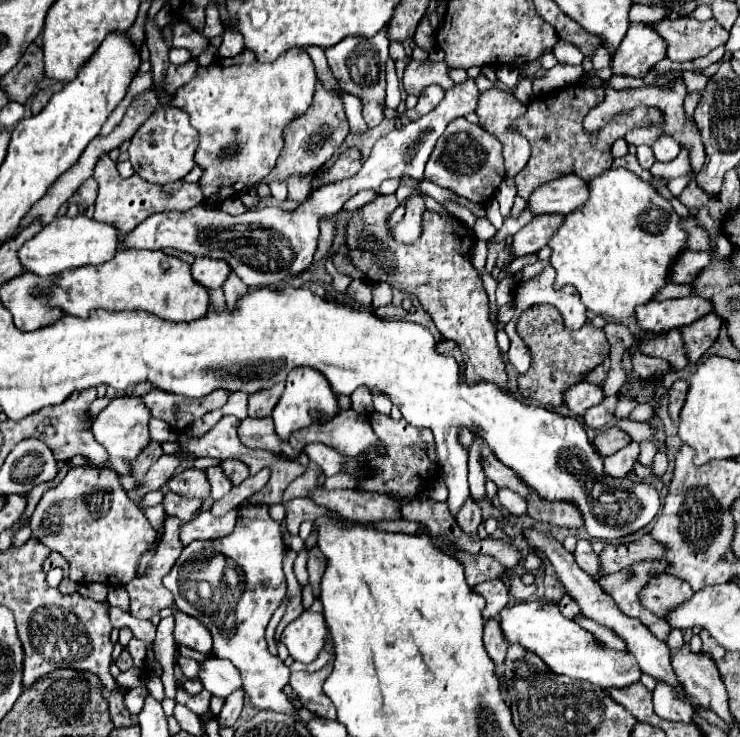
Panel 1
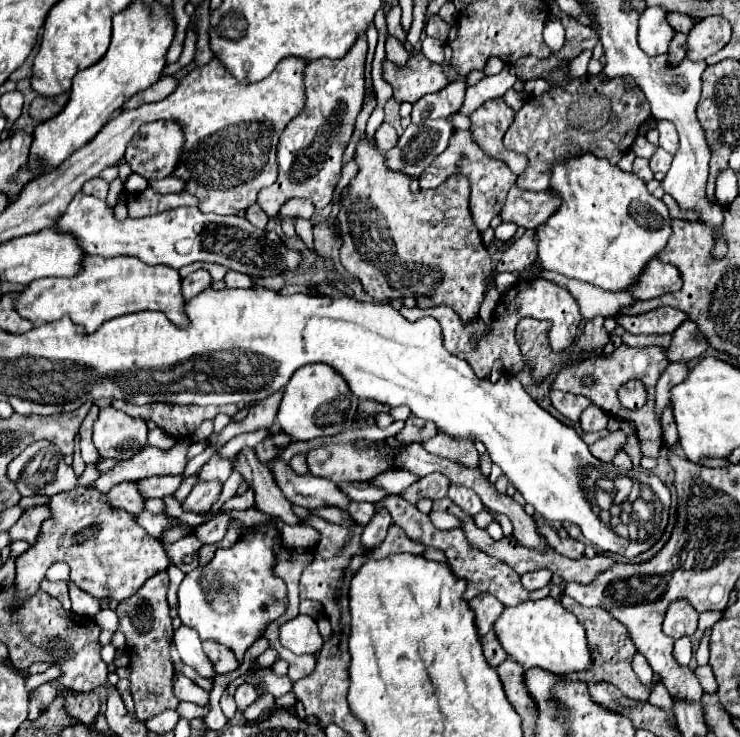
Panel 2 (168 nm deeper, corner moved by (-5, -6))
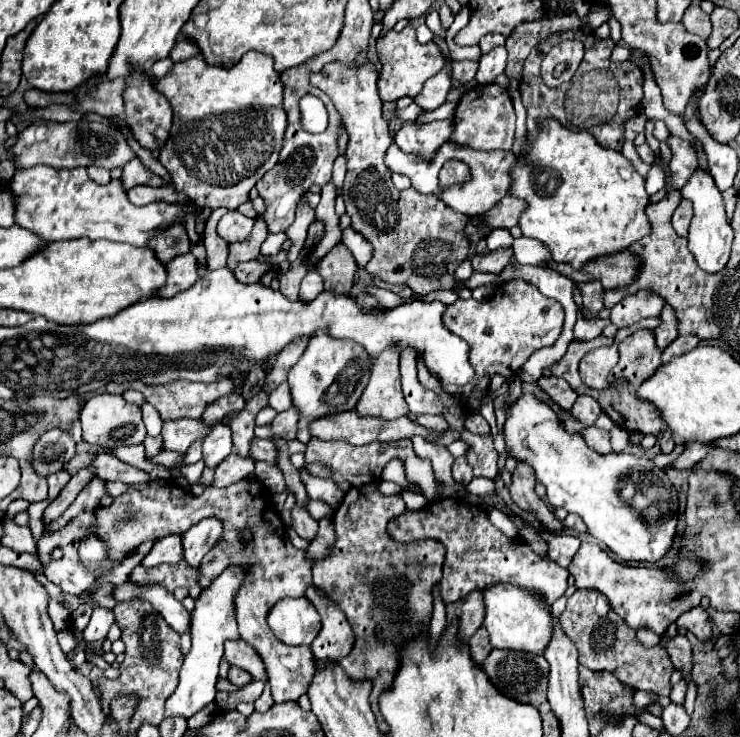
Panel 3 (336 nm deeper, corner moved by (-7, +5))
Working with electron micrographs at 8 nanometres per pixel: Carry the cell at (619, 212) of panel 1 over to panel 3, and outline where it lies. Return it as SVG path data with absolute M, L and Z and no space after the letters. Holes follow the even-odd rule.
M557 119L543 121L537 137L525 137L523 153L525 157L517 157L517 163L509 171L509 193L527 203L519 219L523 235L541 241L551 251L555 263L569 263L579 269L599 255L627 249L633 241L639 241L649 233L649 221L645 215L649 195L645 191L645 179L633 169L631 161L623 153L601 147L591 133L571 131Z

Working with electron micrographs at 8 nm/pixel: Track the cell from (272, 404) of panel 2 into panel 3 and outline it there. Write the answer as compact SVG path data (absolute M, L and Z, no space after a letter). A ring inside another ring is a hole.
M175 419L165 421L161 429L163 449L167 451L187 451L195 439L203 439L209 431L209 425L203 425L199 419Z

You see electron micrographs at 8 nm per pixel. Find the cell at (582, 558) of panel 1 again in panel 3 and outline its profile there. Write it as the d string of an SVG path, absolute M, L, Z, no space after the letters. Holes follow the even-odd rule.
M517 463L515 471L511 475L513 475L511 485L509 485L511 501L523 513L531 513L535 519L539 519L541 523L545 523L551 531L561 531L563 529L563 523L559 519L555 519L553 511L535 493L535 483L537 483L535 471L527 463Z

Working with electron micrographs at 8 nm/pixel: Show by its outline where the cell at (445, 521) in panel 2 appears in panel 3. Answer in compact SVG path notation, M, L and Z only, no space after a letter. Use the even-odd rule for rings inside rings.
M395 458L391 460L384 468L381 474L381 479L384 481L391 481L401 485L404 489L414 492L421 493L421 489L417 484L410 484L403 472L404 466L399 459Z

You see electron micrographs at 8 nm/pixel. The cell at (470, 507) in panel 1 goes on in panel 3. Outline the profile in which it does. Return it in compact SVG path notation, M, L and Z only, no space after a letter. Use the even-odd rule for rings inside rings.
M457 457L453 463L453 479L459 483L469 483L473 479L473 469L467 463L467 457Z

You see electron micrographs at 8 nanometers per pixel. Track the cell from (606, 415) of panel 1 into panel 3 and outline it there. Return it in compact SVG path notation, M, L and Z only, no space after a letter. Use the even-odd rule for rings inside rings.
M579 395L577 401L575 401L575 405L571 407L571 415L573 415L579 423L583 423L585 427L591 427L601 413L603 413L603 411L601 411L599 403L597 403L595 399L591 399L591 397L585 397L585 395Z

